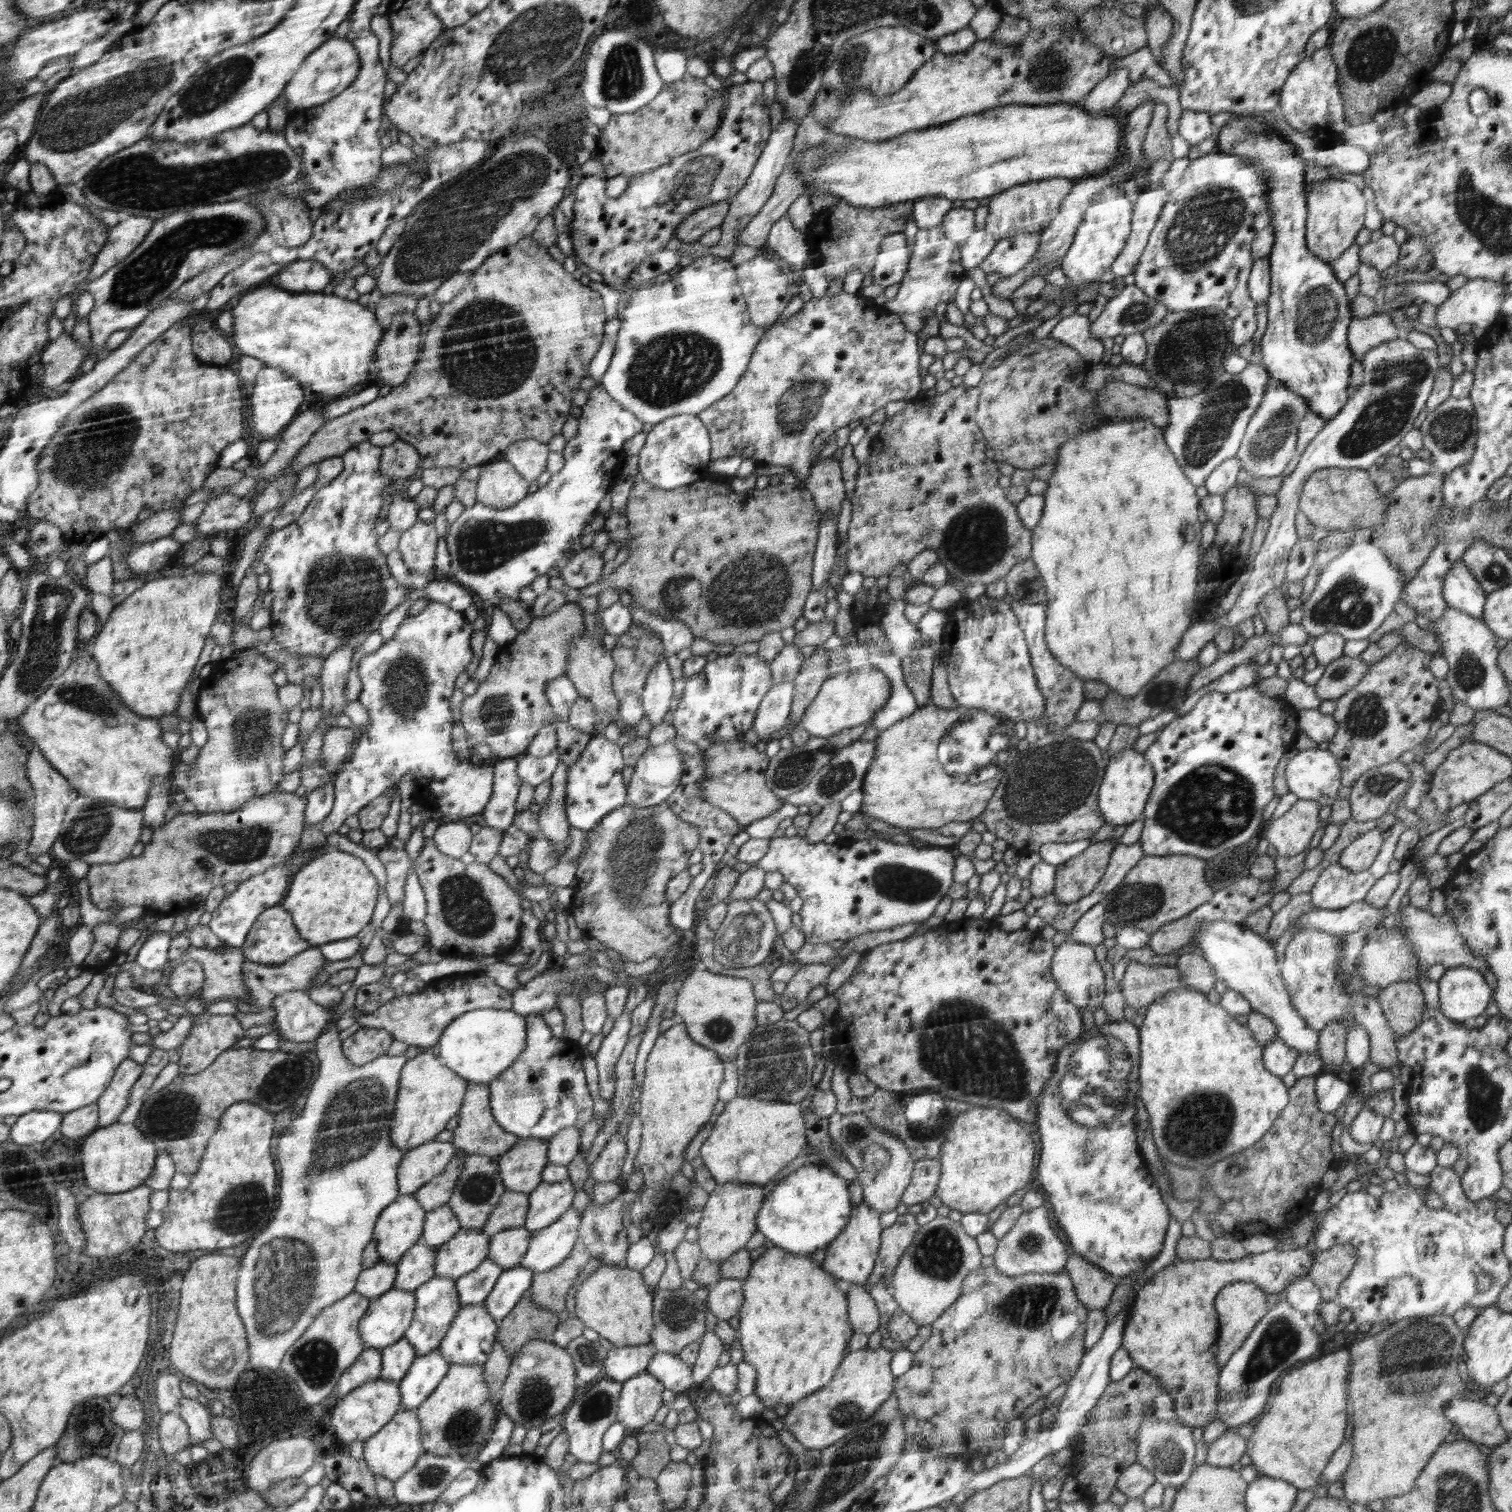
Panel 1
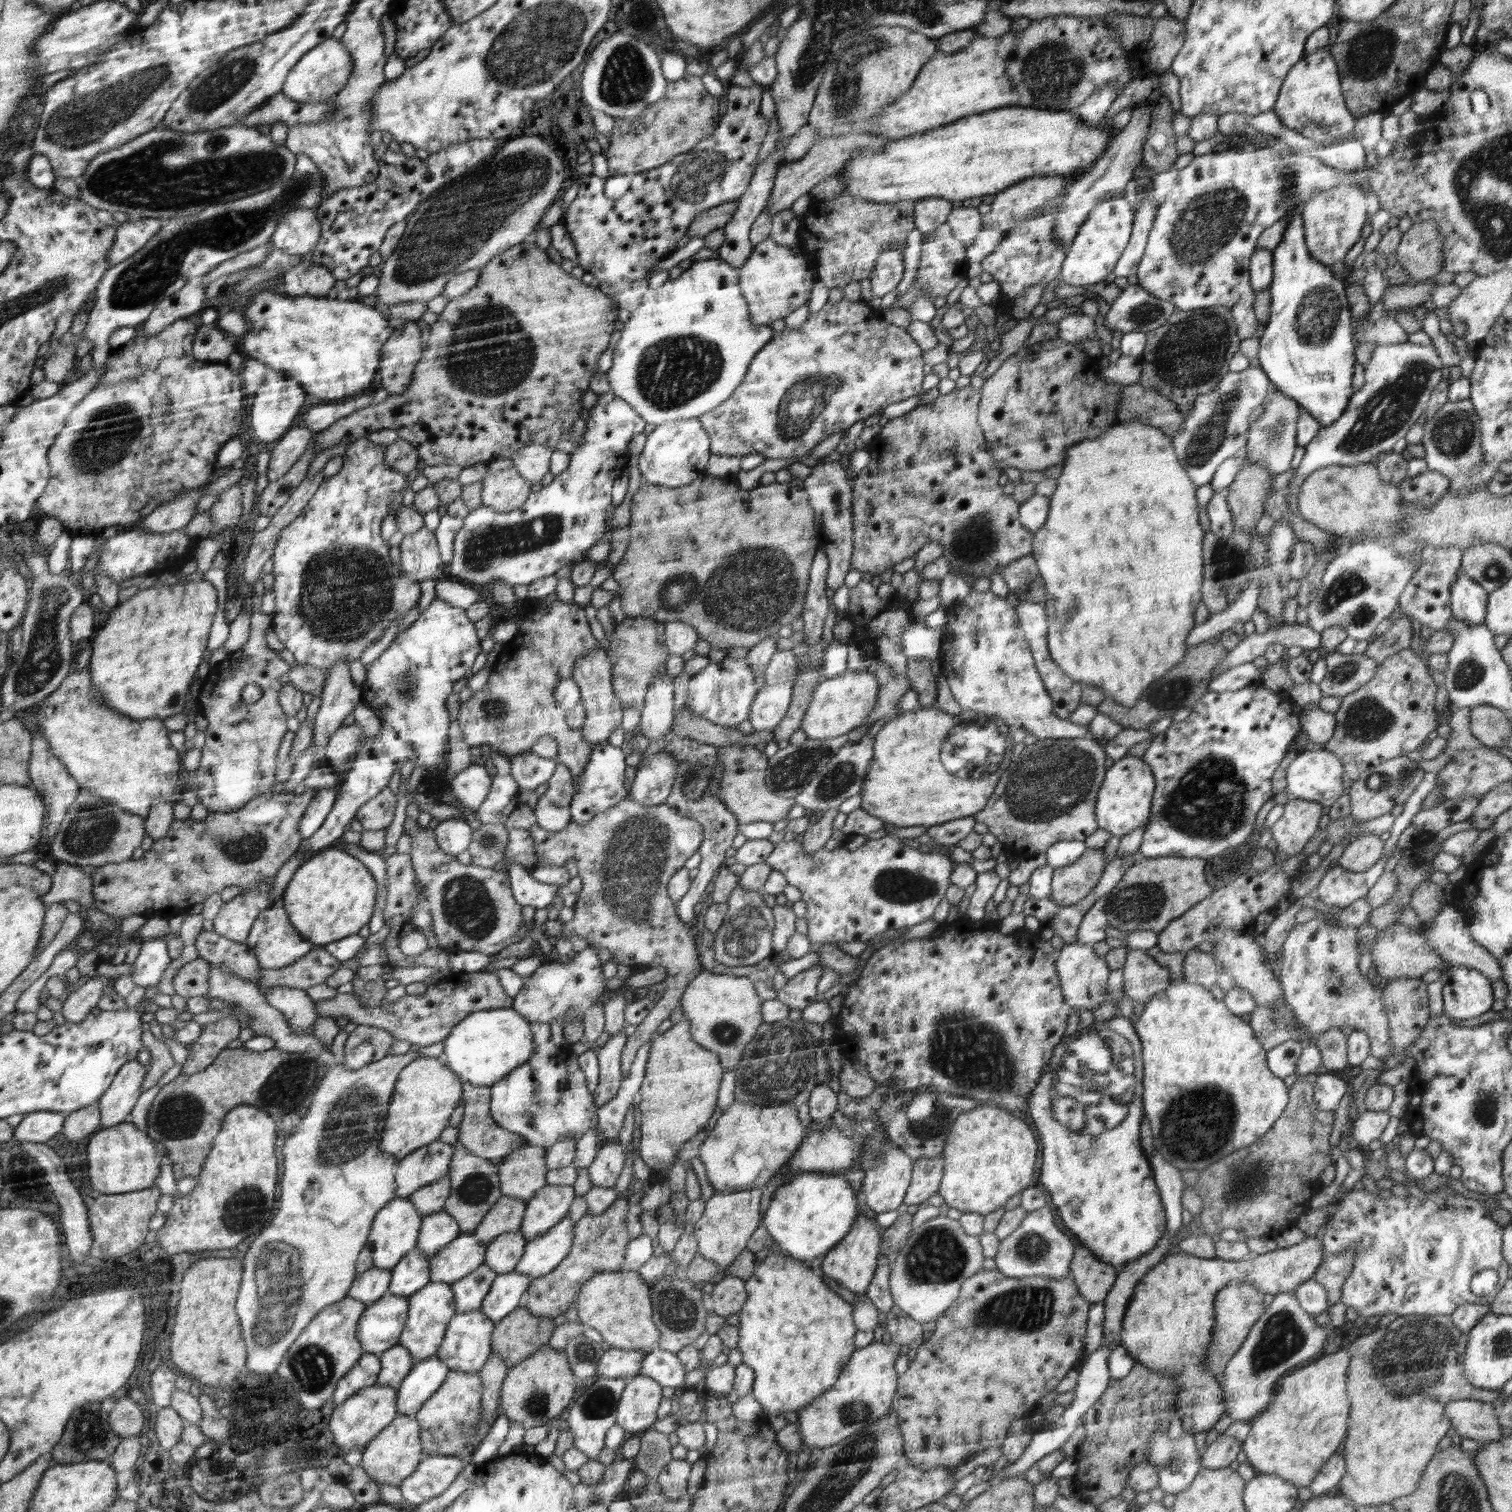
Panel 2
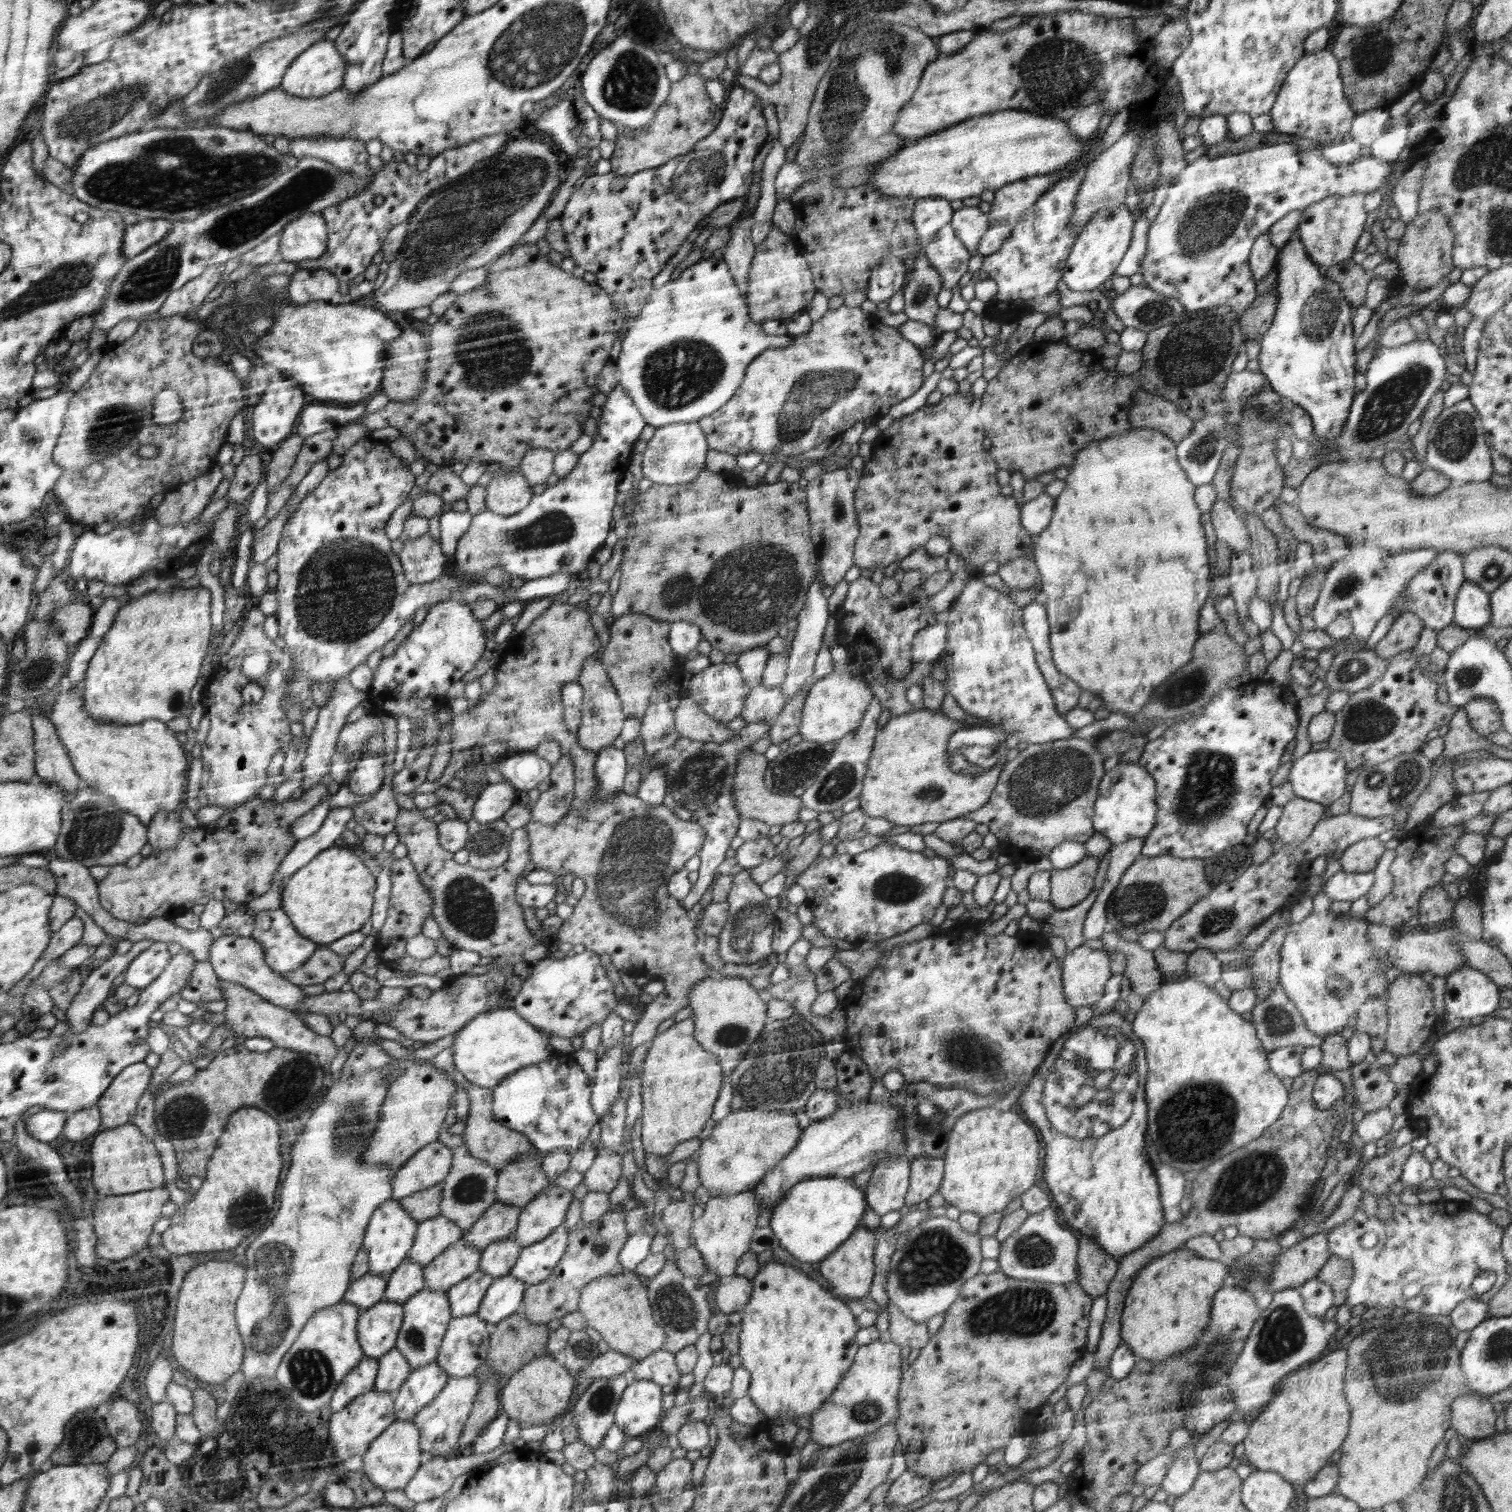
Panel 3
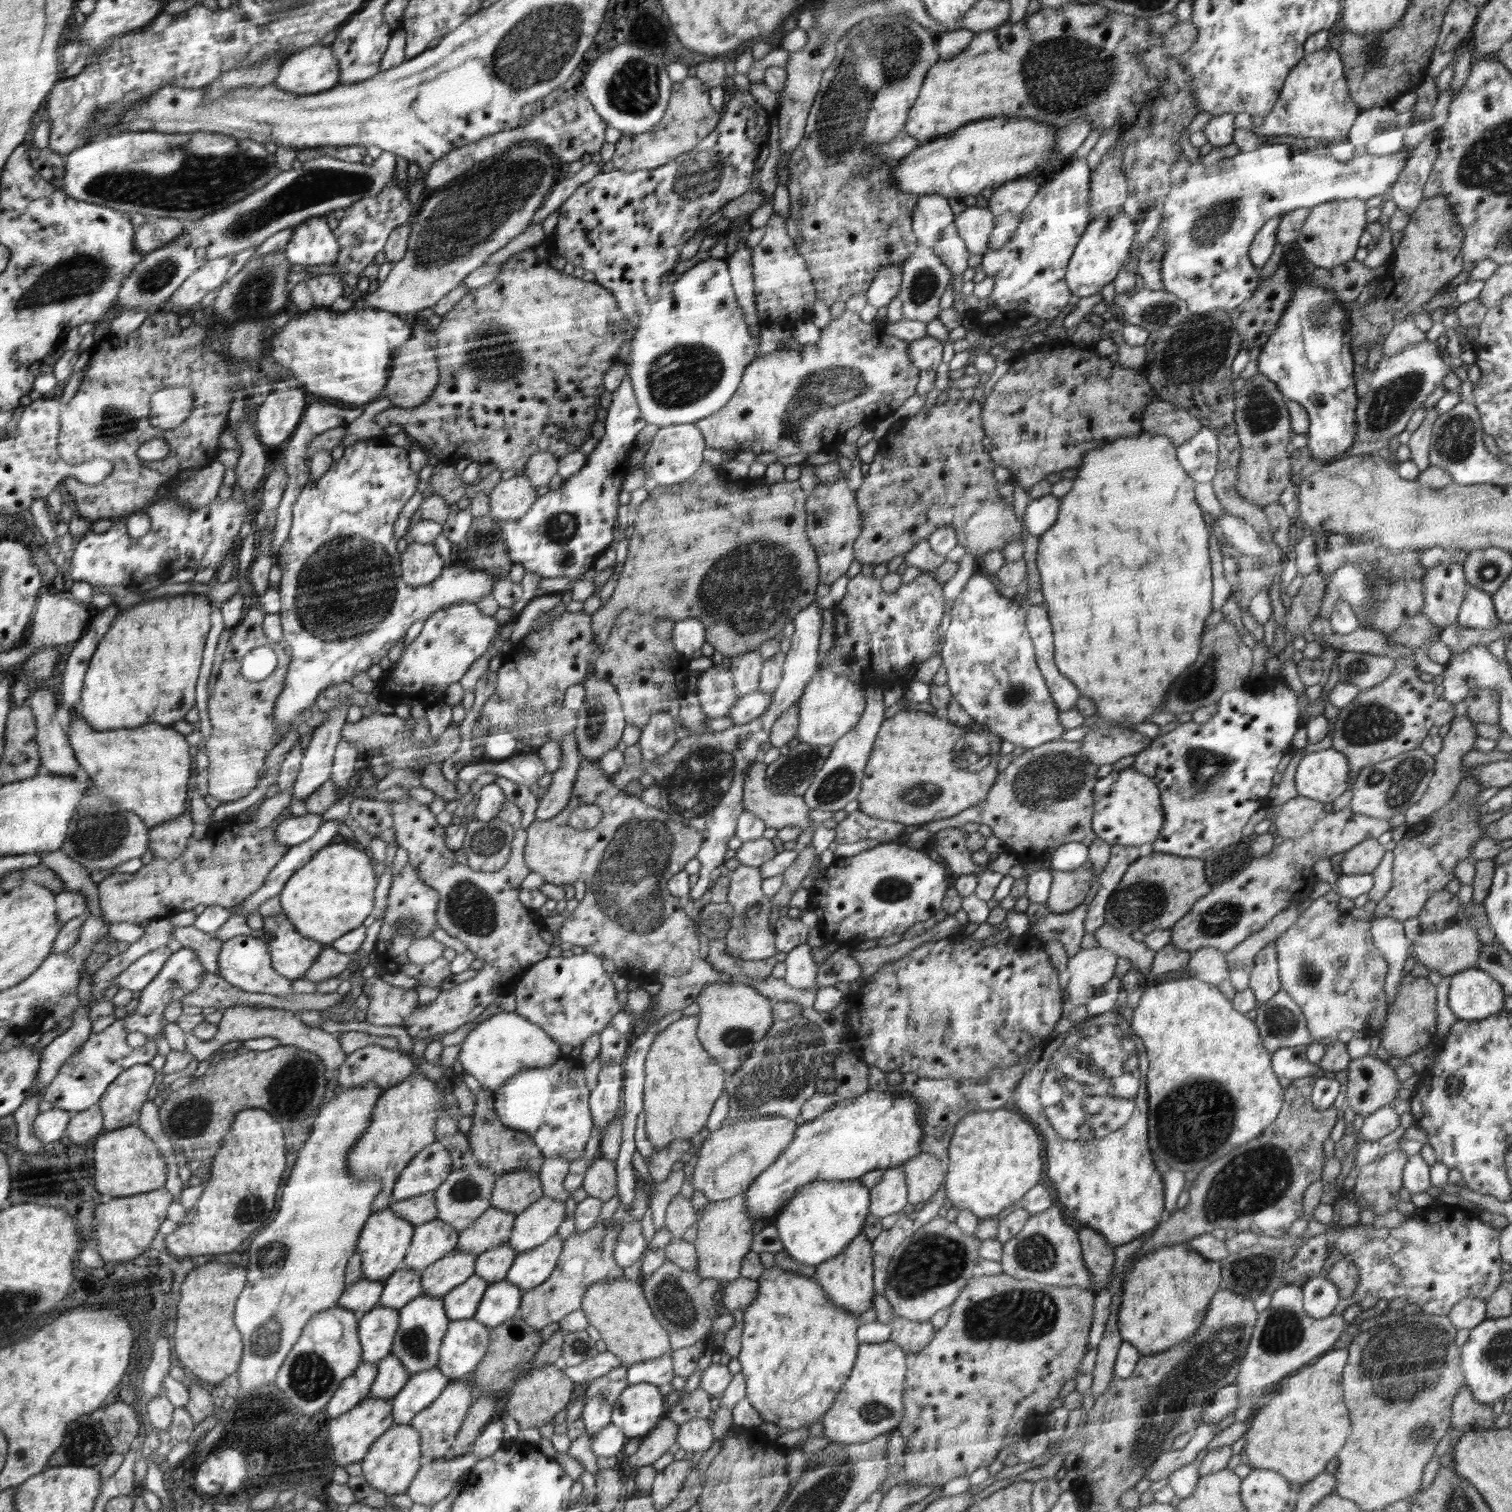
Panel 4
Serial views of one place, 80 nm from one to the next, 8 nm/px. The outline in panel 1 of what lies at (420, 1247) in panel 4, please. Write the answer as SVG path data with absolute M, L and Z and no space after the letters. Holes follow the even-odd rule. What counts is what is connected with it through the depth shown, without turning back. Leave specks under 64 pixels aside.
M448 1204L427 1212L421 1238L428 1246L438 1248L461 1229L458 1217Z

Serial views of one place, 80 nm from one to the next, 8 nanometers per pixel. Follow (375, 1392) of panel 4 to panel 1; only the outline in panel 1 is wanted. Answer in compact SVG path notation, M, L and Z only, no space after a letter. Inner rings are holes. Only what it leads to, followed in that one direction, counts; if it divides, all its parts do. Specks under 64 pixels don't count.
M404 1337L382 1350L382 1378L399 1383L406 1376L417 1357L415 1347Z

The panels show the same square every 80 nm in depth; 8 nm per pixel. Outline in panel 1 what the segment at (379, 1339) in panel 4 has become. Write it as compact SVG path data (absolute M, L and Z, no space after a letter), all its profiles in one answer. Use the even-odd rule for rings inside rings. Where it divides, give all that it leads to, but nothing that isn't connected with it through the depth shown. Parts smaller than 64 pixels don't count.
M396 1288L370 1301L370 1308L359 1324L366 1348L382 1351L406 1337L414 1320L415 1302L413 1292Z

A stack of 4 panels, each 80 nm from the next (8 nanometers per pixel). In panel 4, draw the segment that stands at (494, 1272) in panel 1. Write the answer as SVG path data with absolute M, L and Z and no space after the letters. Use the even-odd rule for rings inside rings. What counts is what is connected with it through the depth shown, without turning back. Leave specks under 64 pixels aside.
M473 1276L445 1294L443 1301L450 1321L474 1318L489 1285L484 1278Z

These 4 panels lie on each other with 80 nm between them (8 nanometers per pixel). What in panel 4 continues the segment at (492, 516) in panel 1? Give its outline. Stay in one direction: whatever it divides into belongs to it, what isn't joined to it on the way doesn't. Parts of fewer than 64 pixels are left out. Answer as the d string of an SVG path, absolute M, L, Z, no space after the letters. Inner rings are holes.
M623 386L611 393L612 403L604 421L605 435L588 454L586 466L565 480L559 489L539 496L528 514L518 522L496 519L500 541L504 541L510 561L513 565L524 565L526 573L536 573L543 578L568 576L571 580L578 579L593 568L590 564L594 564L596 556L614 540L614 522L621 505L618 494L630 470L628 450L646 424L632 388Z

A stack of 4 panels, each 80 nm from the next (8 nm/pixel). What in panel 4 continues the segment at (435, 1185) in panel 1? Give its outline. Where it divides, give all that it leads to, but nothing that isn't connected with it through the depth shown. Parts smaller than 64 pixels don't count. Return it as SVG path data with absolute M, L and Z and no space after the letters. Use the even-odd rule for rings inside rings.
M435 1191L407 1198L390 1204L391 1209L408 1222L418 1226L438 1218L438 1206Z

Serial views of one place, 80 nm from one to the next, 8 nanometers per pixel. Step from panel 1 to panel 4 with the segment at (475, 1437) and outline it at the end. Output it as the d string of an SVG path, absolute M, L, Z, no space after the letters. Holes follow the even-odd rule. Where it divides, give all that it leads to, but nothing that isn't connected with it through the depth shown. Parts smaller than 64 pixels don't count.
M464 1381L449 1382L448 1390L443 1390L444 1394L440 1396L440 1402L436 1402L436 1406L428 1406L428 1410L424 1410L424 1414L416 1416L416 1422L410 1421L410 1426L419 1430L422 1438L422 1451L424 1458L430 1461L442 1459L453 1448L454 1442L457 1440L458 1432L466 1420L466 1412L471 1408L472 1404L472 1386Z

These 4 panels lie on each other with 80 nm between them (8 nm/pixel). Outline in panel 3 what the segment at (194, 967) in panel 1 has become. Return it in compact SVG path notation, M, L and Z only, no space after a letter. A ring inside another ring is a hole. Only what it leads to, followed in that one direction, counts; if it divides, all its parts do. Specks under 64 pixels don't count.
M208 961L197 962L192 978L180 996L196 1004L224 1001L222 989L219 988L219 976Z

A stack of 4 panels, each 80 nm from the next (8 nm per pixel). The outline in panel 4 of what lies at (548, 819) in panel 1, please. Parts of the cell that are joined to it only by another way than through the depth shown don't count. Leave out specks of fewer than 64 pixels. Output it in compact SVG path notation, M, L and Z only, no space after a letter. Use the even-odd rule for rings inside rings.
M574 731L562 737L560 744L562 764L558 770L551 772L552 781L549 785L550 790L546 792L544 800L539 800L535 811L536 821L552 818L558 812L562 812L570 801L570 792L575 783L577 770L581 761Z

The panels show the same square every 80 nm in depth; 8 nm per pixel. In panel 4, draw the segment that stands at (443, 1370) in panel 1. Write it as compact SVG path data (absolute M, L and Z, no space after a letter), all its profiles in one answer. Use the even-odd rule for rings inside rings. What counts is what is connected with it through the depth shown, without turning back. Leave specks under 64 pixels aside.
M437 1366L409 1377L396 1396L393 1396L394 1424L409 1425L418 1412L428 1408L446 1388L450 1379Z

